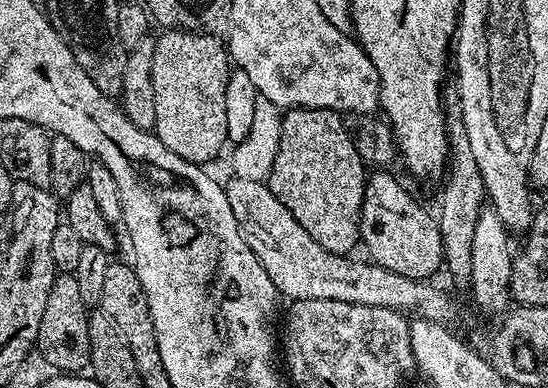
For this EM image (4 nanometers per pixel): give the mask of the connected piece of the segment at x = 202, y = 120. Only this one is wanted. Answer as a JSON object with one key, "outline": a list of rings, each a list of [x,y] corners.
{"outline":[[[165,29],[152,46],[155,101],[154,132],[174,156],[197,164],[208,164],[228,142],[226,132],[226,84],[230,55],[225,43],[212,32]]]}

